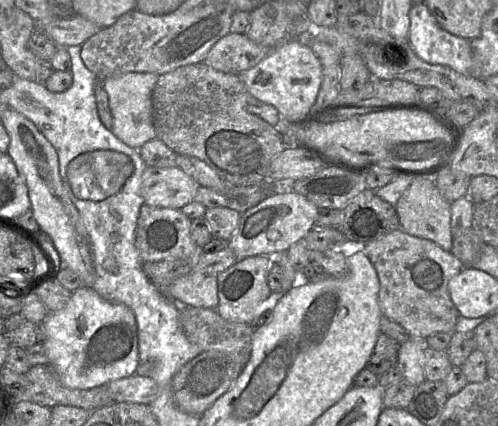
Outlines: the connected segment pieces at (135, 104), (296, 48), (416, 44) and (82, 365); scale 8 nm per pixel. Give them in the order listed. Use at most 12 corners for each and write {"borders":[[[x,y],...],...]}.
{"borders":[[[158,75],[102,81],[112,132],[131,148],[156,139],[151,95]],[[292,39],[238,76],[284,123],[312,111],[323,65]],[[412,5],[408,42],[419,58],[466,76],[476,67],[470,40]],[[90,286],[41,324],[67,388],[139,366],[137,322]]]}

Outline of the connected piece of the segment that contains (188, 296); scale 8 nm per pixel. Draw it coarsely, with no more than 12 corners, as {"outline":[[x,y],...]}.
{"outline":[[190,272],[171,284],[169,296],[216,309],[216,276]]}

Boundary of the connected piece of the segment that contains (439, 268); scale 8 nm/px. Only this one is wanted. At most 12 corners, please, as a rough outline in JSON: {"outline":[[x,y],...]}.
{"outline":[[397,229],[366,242],[384,316],[424,341],[456,331],[465,267]]}

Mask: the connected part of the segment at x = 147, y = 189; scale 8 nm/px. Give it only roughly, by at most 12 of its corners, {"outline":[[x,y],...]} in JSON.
{"outline":[[147,166],[144,204],[181,209],[200,185],[179,167]]}

